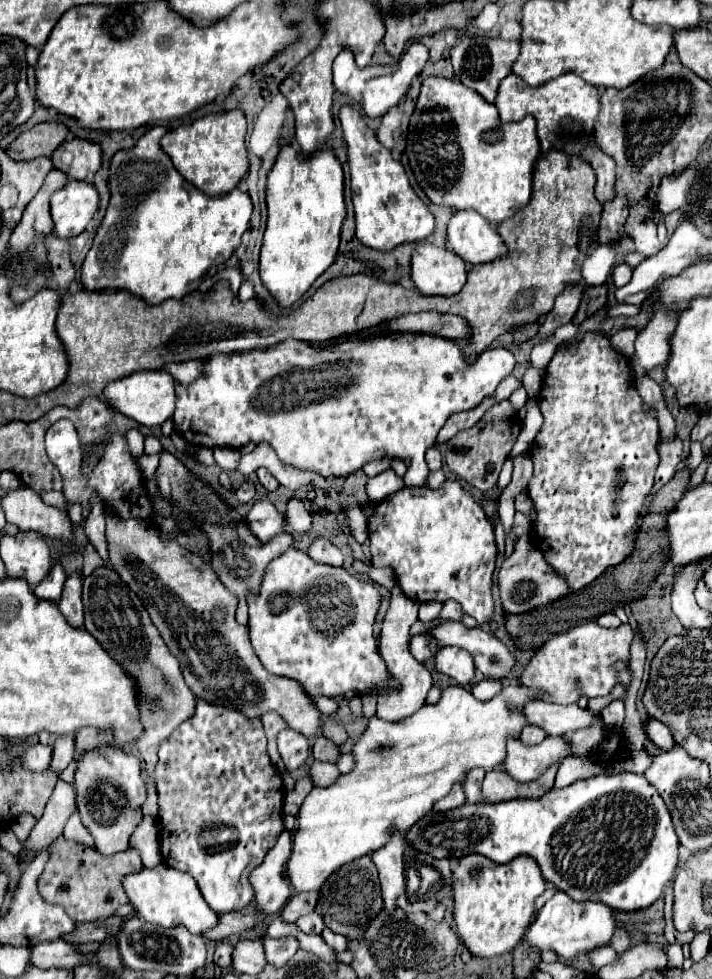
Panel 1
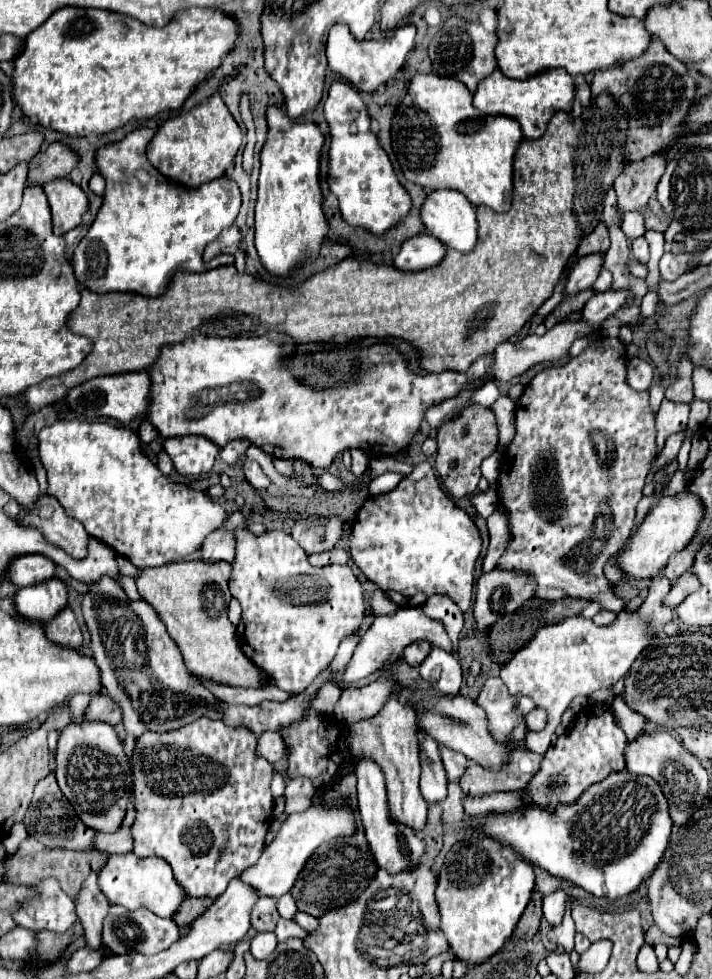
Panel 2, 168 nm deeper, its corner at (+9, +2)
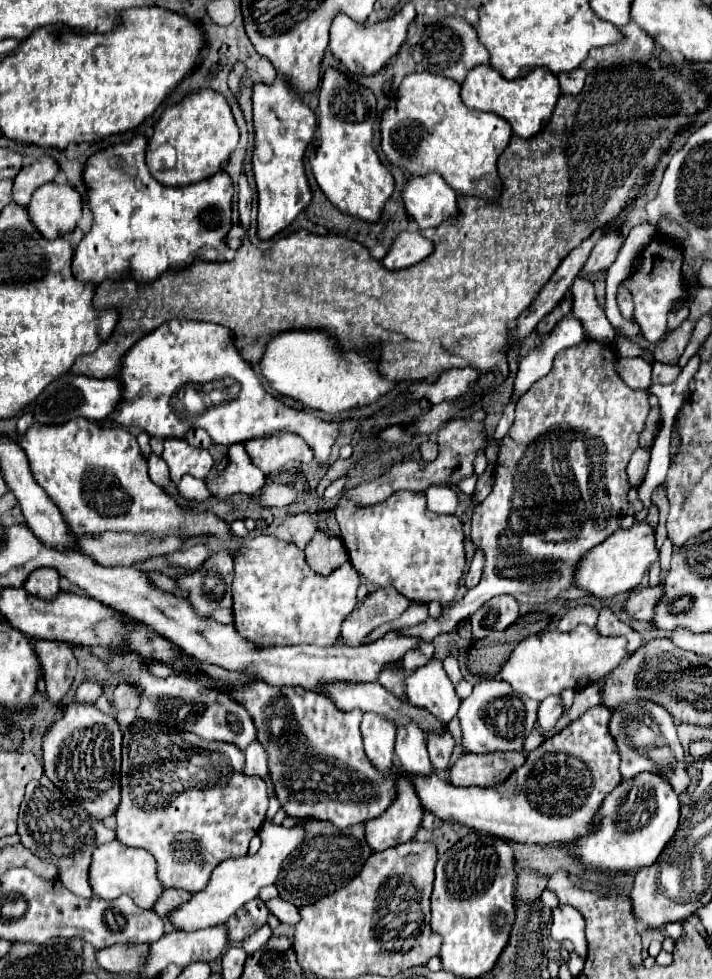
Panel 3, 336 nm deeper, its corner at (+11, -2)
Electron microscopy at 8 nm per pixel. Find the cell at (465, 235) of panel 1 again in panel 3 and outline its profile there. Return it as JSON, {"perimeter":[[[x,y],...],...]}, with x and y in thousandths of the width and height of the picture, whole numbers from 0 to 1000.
{"perimeter":[[[576,180],[567,192],[567,210],[590,235],[612,235],[626,225],[646,223],[640,196],[615,180]]]}

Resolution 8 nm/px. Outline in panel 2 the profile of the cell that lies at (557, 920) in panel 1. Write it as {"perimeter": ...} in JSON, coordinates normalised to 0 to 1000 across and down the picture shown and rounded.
{"perimeter":[[[789,909],[764,915],[764,938],[770,944],[787,944],[792,936],[792,923],[795,923],[795,913]]]}

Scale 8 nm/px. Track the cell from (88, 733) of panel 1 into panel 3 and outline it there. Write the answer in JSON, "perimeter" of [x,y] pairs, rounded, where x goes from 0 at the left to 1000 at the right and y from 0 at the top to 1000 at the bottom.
{"perimeter":[[[166,699],[160,709],[157,709],[157,723],[160,725],[177,725],[177,723],[191,723],[197,715],[197,707],[188,705],[183,699]]]}

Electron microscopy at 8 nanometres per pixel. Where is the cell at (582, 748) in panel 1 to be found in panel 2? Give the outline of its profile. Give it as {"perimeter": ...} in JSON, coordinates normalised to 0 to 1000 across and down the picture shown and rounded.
{"perimeter":[[[722,764],[716,768],[716,776],[702,787],[683,787],[660,776],[660,782],[654,782],[654,789],[643,801],[657,813],[733,807],[733,803],[739,803],[742,797],[756,789],[758,778],[758,770],[739,764]]]}

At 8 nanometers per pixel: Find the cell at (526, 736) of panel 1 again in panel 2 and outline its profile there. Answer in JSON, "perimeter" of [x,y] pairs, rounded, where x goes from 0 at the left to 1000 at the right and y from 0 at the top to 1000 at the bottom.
{"perimeter":[[[750,723],[739,731],[739,737],[742,737],[742,746],[764,746],[764,742],[767,742],[767,725]]]}

